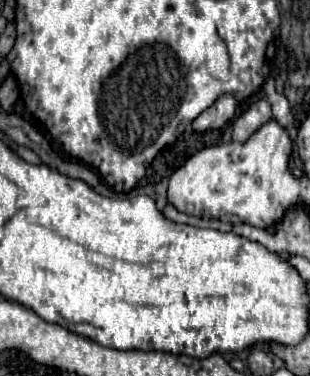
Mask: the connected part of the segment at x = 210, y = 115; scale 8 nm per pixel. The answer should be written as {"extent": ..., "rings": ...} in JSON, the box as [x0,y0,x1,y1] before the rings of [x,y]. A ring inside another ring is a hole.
{"extent":[192,95,238,133],"rings":[[[222,95],[210,109],[206,109],[204,113],[200,113],[192,121],[194,131],[202,133],[202,131],[208,131],[208,129],[220,129],[220,127],[224,127],[236,115],[236,107],[238,107],[238,103],[234,101],[234,97]]]}

